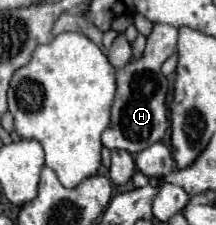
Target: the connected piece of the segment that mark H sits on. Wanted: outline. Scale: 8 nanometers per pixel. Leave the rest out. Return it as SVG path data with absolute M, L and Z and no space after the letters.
M154 24L142 58L126 64L124 68L116 72L118 90L116 90L116 98L112 106L112 122L108 130L102 134L102 144L106 148L138 154L146 146L152 146L154 142L162 140L168 128L168 112L164 104L168 82L162 76L160 66L174 52L176 40L178 40L178 28L170 24Z

